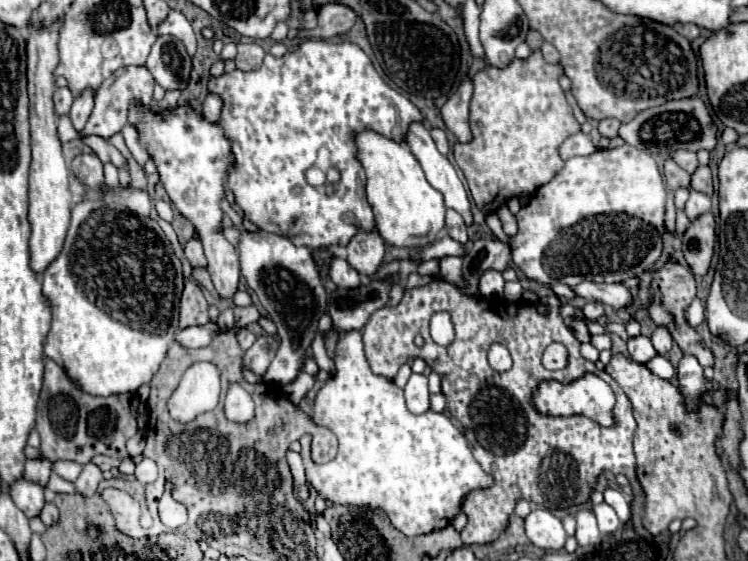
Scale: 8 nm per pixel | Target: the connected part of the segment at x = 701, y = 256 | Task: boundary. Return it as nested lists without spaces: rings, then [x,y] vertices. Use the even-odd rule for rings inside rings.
[[[703,213],[697,221],[691,221],[683,233],[683,257],[695,275],[705,275],[715,245],[715,219],[711,213]]]

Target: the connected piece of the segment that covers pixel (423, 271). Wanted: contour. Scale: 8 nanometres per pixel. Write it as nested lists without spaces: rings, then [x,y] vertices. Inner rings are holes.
[[[429,259],[429,261],[423,261],[419,265],[419,275],[431,275],[431,277],[437,277],[439,275],[439,259]]]

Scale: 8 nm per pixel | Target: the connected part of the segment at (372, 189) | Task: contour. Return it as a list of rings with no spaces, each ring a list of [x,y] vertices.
[[[373,129],[355,133],[353,143],[357,145],[357,161],[361,161],[367,175],[367,201],[373,205],[377,231],[385,239],[385,245],[419,247],[433,243],[435,235],[445,225],[443,195],[429,185],[409,147],[381,133],[373,133]]]

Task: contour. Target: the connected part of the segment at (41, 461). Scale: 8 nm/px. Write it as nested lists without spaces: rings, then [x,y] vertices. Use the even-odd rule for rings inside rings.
[[[39,457],[39,459],[27,459],[25,463],[25,477],[31,481],[37,481],[41,485],[47,485],[49,475],[51,475],[51,467],[53,463],[47,457]]]

